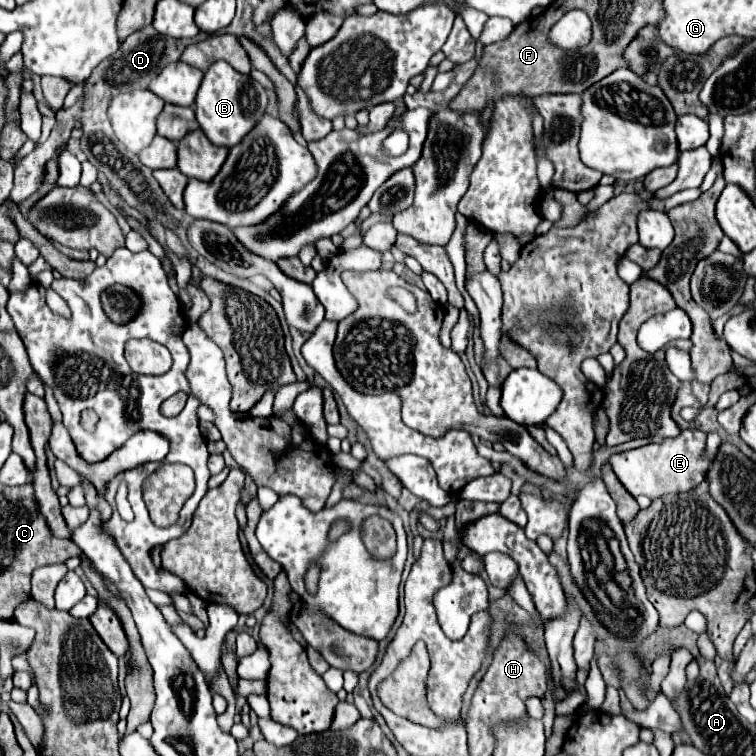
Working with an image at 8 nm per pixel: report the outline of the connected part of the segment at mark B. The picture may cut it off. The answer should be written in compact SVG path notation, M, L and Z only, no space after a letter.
M217 60L205 72L205 78L201 82L201 88L195 100L195 114L201 130L215 146L231 148L231 146L237 146L257 126L263 114L267 114L267 106L269 106L267 92L257 80L253 80L251 76L239 74L227 62Z

